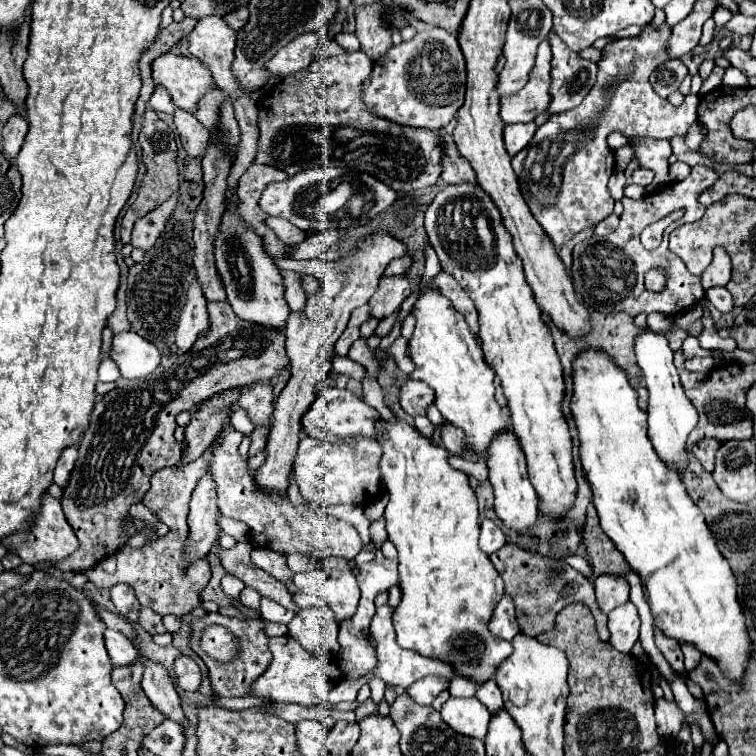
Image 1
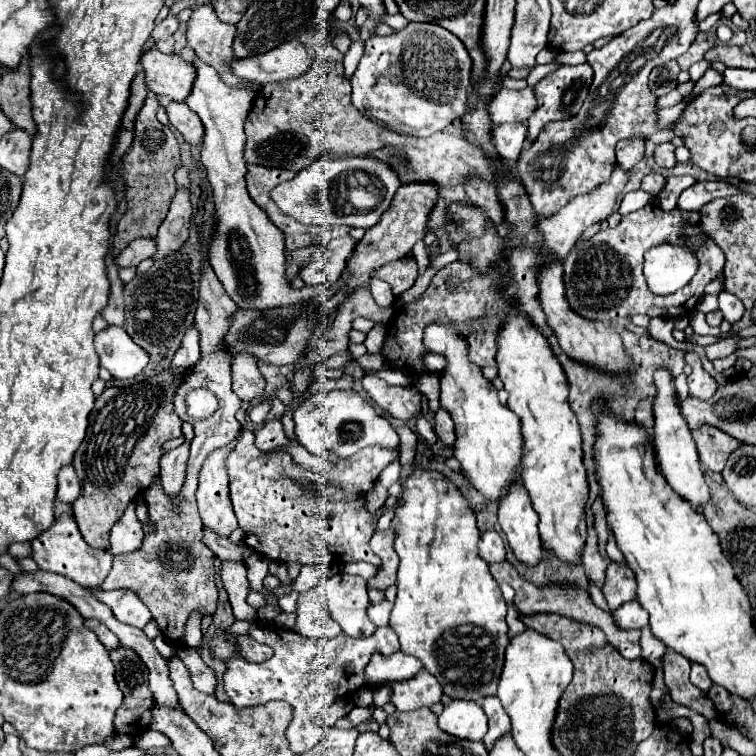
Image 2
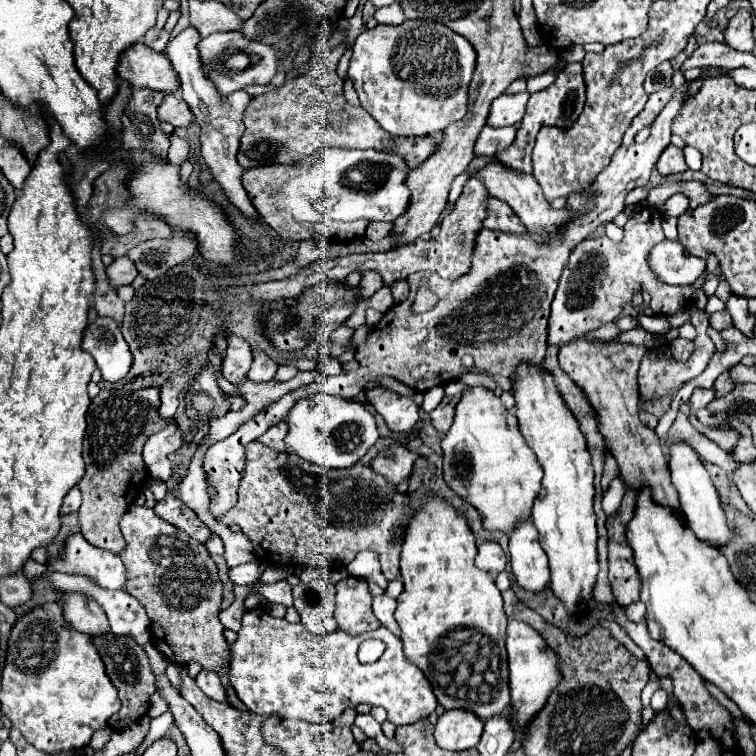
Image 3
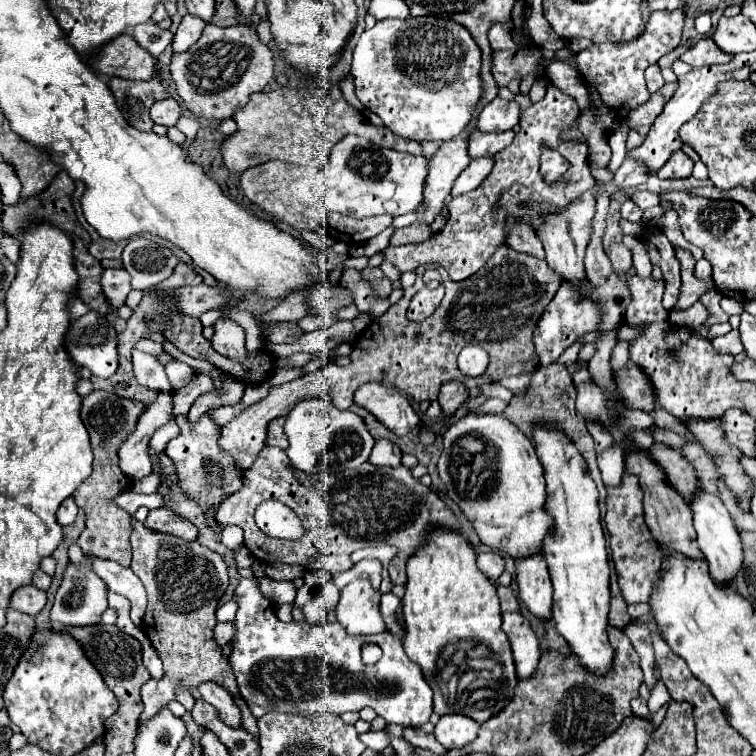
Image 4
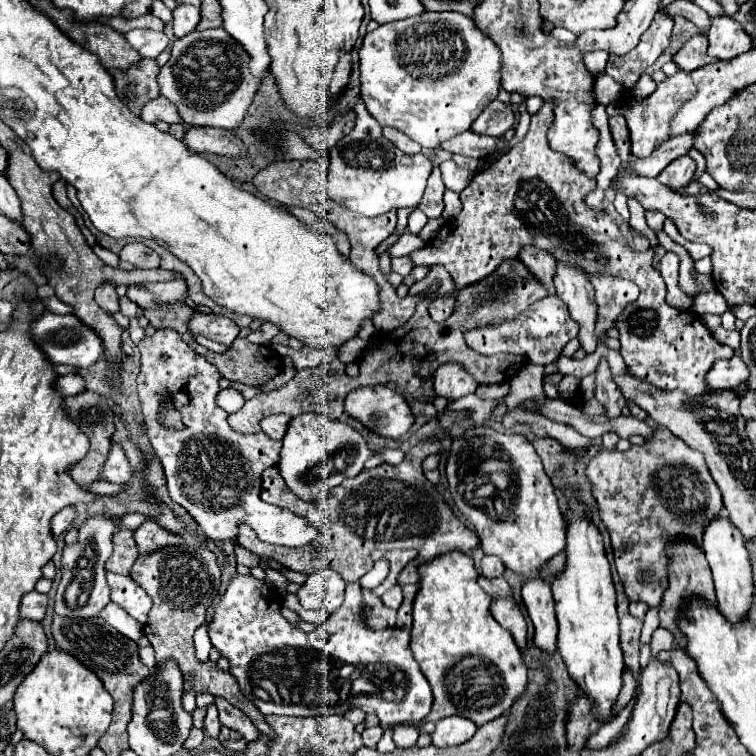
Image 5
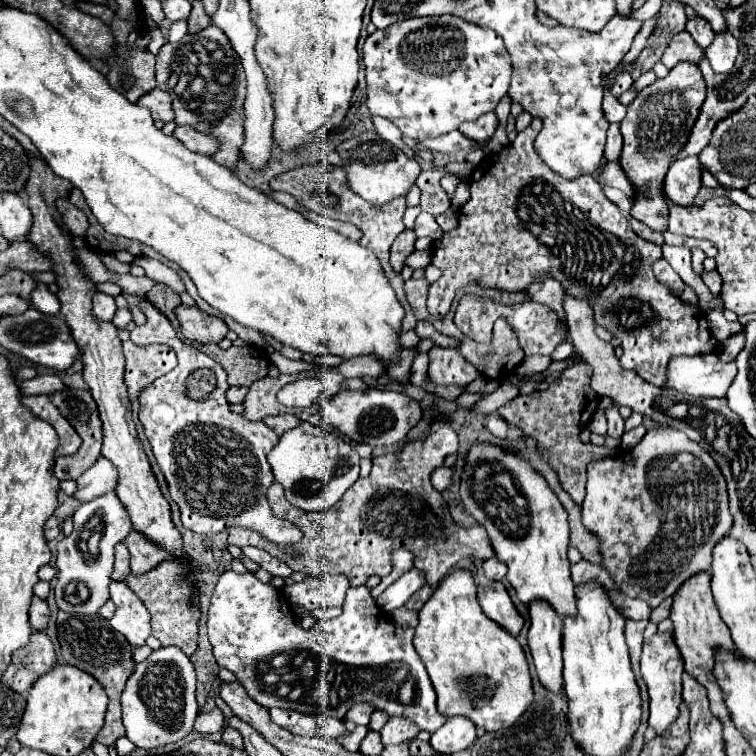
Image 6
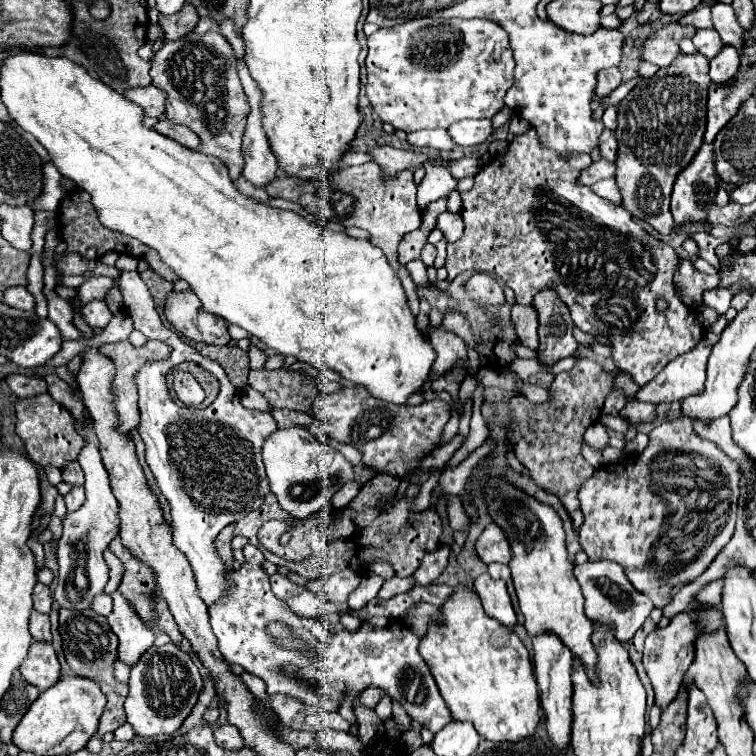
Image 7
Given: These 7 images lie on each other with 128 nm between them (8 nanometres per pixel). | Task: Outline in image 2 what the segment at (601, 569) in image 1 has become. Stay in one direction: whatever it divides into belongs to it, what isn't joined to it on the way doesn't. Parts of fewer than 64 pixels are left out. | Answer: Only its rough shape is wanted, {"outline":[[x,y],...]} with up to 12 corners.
{"outline":[[598,498],[592,504],[594,528],[598,534],[598,552],[606,556],[608,526],[604,506]]}

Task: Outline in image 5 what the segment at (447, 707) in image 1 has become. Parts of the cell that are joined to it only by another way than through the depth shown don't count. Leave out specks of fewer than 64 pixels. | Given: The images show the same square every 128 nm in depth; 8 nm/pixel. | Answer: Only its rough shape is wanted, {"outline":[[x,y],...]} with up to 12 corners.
{"outline":[[462,716],[436,722],[432,744],[458,746],[478,726]]}

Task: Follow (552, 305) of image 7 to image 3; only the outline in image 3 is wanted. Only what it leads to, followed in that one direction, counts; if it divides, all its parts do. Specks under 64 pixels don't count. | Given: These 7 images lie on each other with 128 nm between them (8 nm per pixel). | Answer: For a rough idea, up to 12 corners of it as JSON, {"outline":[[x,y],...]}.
{"outline":[[496,198],[486,200],[484,226],[522,234],[524,224],[512,208]]}

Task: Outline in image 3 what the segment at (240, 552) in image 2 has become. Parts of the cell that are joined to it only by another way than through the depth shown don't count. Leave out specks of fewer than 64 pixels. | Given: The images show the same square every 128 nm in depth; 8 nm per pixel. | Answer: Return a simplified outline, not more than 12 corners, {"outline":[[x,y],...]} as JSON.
{"outline":[[180,476],[166,480],[168,492],[156,514],[206,544],[212,530],[178,496]]}

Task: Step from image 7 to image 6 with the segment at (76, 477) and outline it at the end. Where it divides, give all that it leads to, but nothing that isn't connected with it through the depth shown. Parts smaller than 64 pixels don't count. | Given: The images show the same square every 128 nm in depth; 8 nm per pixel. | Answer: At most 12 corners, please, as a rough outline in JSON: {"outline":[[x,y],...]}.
{"outline":[[88,390],[50,396],[82,446],[60,456],[54,474],[82,476],[102,448],[100,414]]}

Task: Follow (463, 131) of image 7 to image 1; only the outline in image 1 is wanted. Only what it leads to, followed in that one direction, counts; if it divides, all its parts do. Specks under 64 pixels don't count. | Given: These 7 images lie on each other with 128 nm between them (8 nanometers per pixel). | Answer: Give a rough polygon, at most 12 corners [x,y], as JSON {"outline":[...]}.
{"outline":[[544,40],[520,92],[500,100],[506,124],[532,122],[548,108],[550,44]]}

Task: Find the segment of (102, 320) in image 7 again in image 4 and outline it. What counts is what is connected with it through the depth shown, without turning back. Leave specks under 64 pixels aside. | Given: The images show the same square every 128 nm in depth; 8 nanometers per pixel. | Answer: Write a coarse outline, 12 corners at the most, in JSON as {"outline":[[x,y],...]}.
{"outline":[[106,268],[102,292],[114,308],[132,290],[124,268]]}

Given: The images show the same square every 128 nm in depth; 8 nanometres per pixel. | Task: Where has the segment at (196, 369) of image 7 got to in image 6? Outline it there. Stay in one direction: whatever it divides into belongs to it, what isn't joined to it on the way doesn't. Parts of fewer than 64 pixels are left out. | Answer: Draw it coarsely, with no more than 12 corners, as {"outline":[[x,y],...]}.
{"outline":[[198,370],[188,380],[188,394],[204,398],[216,388],[214,372]]}

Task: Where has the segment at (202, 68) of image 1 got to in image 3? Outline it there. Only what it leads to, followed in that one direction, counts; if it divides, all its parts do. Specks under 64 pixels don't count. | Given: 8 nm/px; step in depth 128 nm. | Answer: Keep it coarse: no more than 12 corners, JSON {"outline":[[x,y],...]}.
{"outline":[[142,42],[122,54],[118,76],[134,88],[180,90],[168,56]]}

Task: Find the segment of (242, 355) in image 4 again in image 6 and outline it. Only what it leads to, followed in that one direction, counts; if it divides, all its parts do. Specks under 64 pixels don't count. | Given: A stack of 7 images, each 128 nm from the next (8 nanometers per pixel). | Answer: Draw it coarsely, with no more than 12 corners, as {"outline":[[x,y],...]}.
{"outline":[[178,306],[186,340],[218,344],[226,338],[224,320],[198,308]]}

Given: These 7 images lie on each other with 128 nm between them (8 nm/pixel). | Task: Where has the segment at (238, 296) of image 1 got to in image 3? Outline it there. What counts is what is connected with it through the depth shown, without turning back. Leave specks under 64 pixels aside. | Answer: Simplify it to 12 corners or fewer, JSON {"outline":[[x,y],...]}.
{"outline":[[194,28],[166,48],[182,98],[202,128],[202,158],[226,198],[262,220],[242,186],[236,160],[244,110],[204,76]]}

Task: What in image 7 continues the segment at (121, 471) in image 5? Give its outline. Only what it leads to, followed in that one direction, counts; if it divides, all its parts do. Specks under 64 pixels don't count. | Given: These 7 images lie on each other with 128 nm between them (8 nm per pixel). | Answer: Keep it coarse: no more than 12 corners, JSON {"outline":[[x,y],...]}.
{"outline":[[72,486],[64,496],[68,512],[82,506],[84,486]]}

